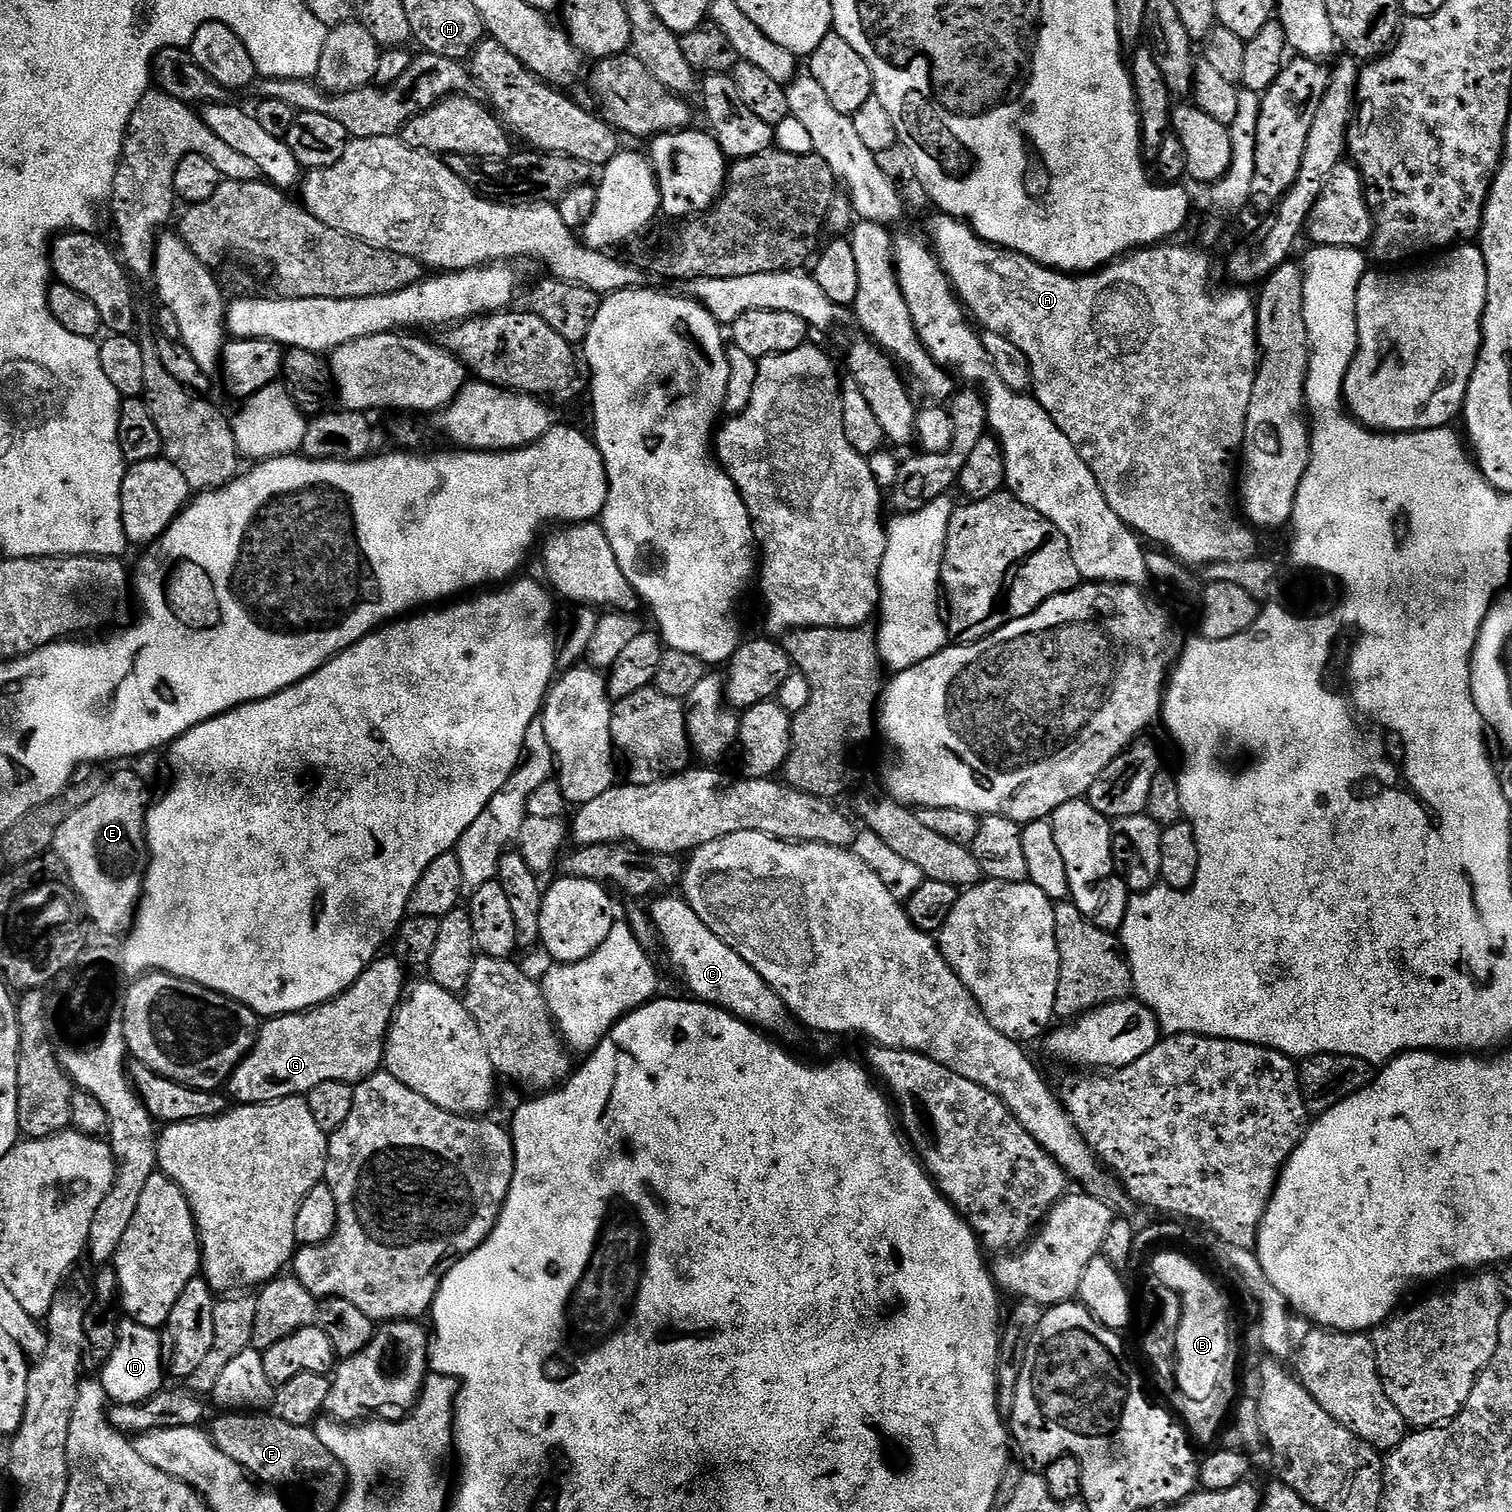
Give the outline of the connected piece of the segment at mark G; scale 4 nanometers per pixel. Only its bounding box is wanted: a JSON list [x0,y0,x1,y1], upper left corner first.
[226,955,406,1105]

